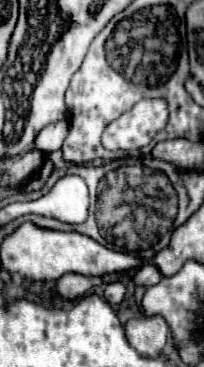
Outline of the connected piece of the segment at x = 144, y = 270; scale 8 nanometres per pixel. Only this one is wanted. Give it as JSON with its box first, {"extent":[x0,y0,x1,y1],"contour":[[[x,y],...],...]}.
{"extent":[133,263,161,287],"contour":[[[145,263],[143,267],[137,269],[137,273],[133,275],[133,283],[135,285],[143,285],[143,287],[151,287],[157,285],[161,281],[161,273],[157,271],[157,267],[153,263]]]}

